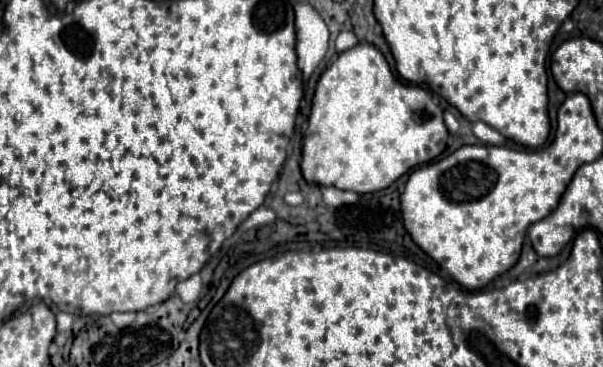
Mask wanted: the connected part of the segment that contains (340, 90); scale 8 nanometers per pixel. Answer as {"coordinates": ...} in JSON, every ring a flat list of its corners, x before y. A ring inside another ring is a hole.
{"coordinates":[[359,43,353,49,339,53,333,65,325,69,317,81,307,137,303,141,303,177,325,187,331,185,355,193,375,193,395,183,409,169,439,157,447,147,449,131,445,127,443,111,427,90,429,88,409,85,391,77,385,57,373,45]]}

